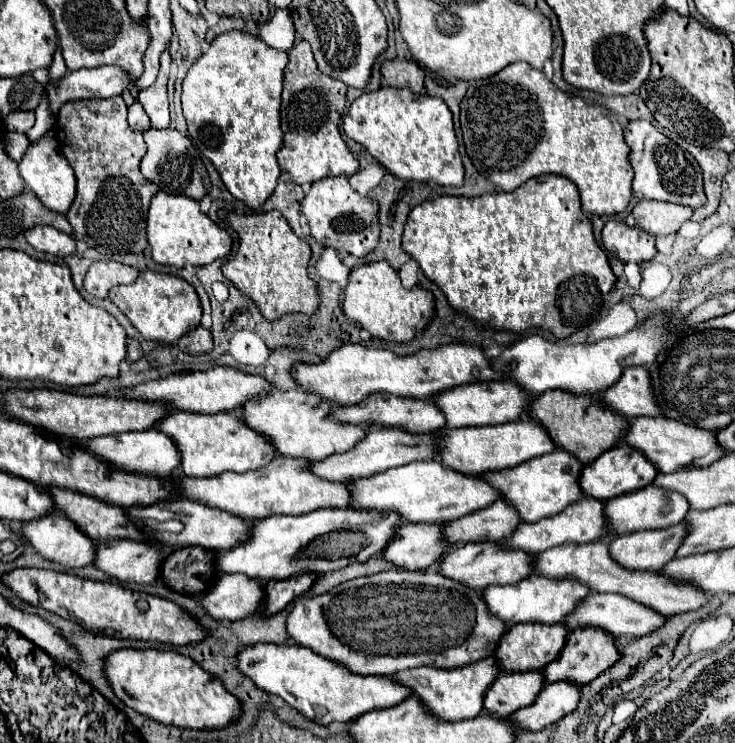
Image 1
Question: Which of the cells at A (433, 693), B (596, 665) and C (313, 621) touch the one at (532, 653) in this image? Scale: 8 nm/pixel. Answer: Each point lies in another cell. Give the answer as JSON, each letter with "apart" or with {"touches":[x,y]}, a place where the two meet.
{"A":{"touches":[496,663]},"B":{"touches":[558,653]},"C":{"touches":[498,639]}}

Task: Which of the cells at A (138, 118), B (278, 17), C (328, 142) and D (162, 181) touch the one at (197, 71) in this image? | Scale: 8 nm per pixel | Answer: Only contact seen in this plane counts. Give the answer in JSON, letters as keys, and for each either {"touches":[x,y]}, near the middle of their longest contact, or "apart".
{"A":"apart","B":{"touches":[269,46]},"C":{"touches":[279,112]},"D":{"touches":[194,145]}}

